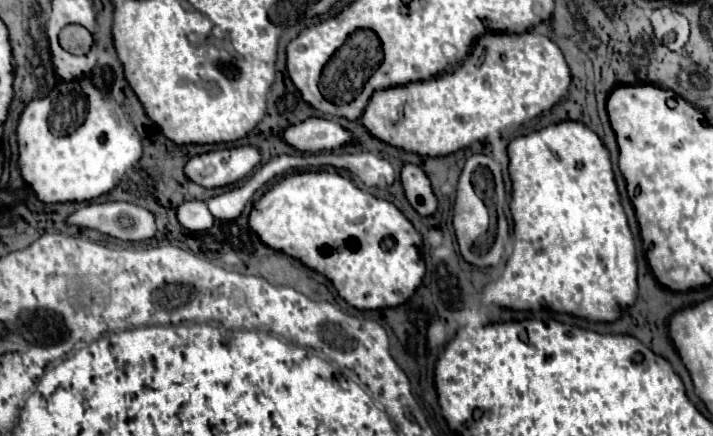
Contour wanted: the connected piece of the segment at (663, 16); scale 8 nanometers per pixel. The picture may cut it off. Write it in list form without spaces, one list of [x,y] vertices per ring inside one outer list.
[[[670,8],[654,10],[650,16],[650,24],[654,28],[656,40],[672,52],[680,52],[688,42],[688,20],[682,14],[672,12]]]

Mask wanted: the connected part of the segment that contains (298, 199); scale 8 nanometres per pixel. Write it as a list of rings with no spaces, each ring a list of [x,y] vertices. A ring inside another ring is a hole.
[[[302,172],[284,178],[254,204],[250,212],[250,228],[266,246],[324,274],[338,294],[358,310],[378,310],[404,304],[416,292],[424,276],[424,260],[420,256],[422,236],[414,230],[408,218],[392,202],[362,192],[350,178],[336,172]]]

